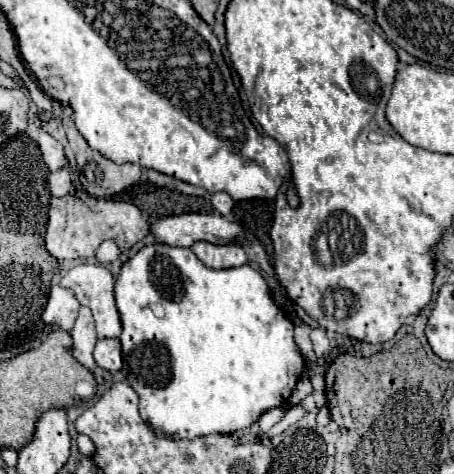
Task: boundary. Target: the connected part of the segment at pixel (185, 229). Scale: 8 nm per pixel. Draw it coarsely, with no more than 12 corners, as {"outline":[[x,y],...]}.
{"outline":[[220,213],[158,217],[158,243],[190,247],[196,241],[230,243],[242,233]]}

